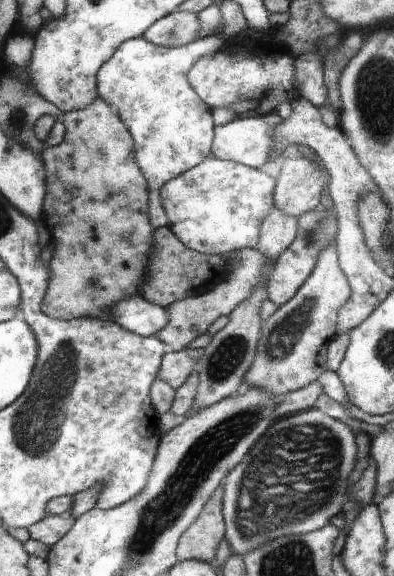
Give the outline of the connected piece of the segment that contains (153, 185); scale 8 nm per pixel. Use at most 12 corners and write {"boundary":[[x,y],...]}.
{"boundary":[[225,34],[123,42],[97,93],[132,135],[154,228],[162,185],[212,154],[212,112],[186,74]]}

